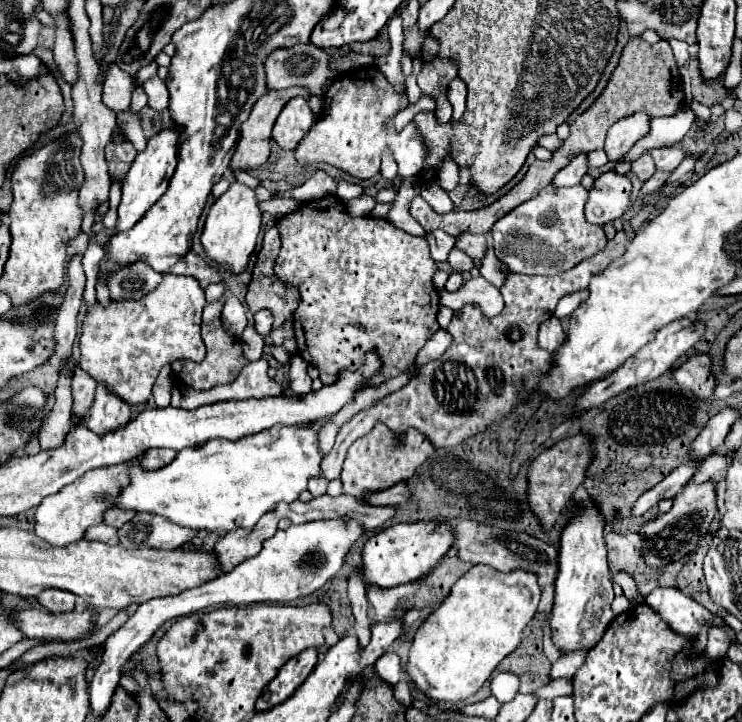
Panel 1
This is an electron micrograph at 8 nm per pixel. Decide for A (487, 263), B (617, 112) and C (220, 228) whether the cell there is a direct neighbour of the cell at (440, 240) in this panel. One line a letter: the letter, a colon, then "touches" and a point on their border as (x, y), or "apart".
A: apart
B: touches (442, 231)
C: apart

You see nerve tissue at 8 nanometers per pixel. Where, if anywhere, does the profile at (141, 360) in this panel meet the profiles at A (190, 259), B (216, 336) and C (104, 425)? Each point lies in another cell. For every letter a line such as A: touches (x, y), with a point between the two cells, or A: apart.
A: touches (189, 276)
B: touches (203, 341)
C: touches (115, 392)

